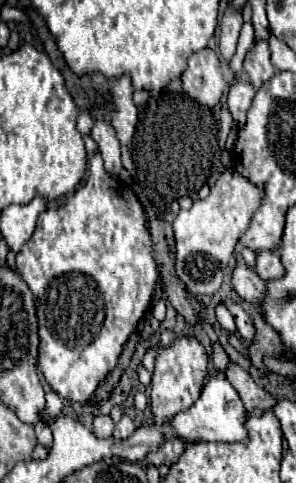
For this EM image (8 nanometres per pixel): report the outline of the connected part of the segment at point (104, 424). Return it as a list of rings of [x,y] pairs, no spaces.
[[[97,416],[97,418],[93,420],[93,432],[95,432],[99,438],[111,438],[113,428],[115,428],[115,424],[113,424],[113,420],[111,420],[109,416]]]

